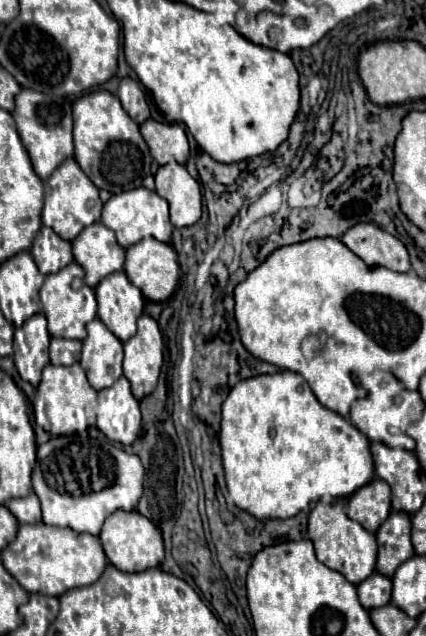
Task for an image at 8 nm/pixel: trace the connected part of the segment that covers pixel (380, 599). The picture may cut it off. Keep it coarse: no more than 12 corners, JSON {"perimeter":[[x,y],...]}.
{"perimeter":[[373,573],[357,585],[367,611],[391,601],[391,579]]}

